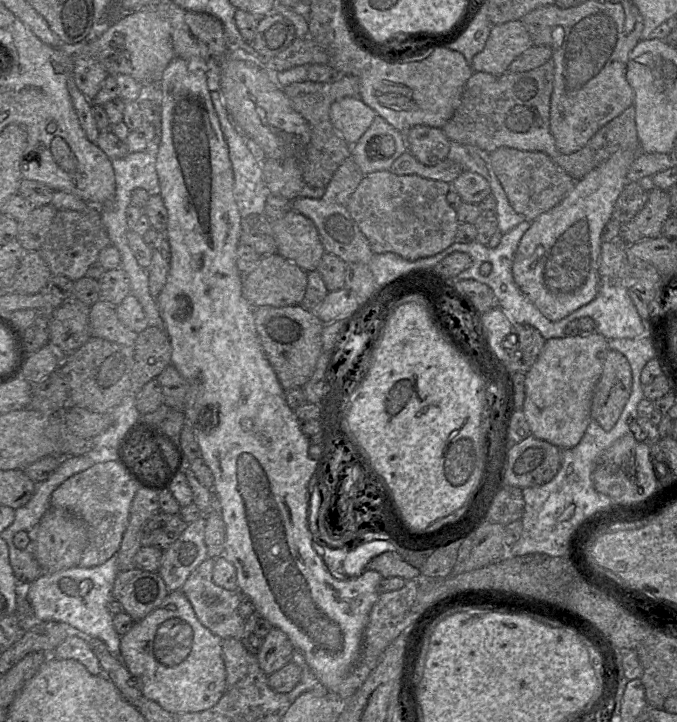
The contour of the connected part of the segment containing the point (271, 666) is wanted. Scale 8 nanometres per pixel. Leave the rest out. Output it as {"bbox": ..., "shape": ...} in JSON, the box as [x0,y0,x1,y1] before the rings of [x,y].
{"bbox":[257,628,294,676],"shape":[[[273,628],[264,638],[257,659],[263,672],[269,676],[292,662],[294,651],[288,635],[278,628]]]}

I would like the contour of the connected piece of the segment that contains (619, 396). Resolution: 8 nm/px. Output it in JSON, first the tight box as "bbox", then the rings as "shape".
{"bbox":[591,349,632,430],"shape":[[[609,349],[592,397],[591,419],[596,420],[604,430],[611,430],[629,399],[631,388],[632,372],[627,358],[619,351]]]}

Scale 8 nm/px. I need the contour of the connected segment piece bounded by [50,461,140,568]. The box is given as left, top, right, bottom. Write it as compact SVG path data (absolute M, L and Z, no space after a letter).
M119 461L96 463L73 475L59 485L51 495L51 508L62 508L81 518L87 525L88 544L79 567L95 567L112 558L119 550L128 527L130 508L139 483Z

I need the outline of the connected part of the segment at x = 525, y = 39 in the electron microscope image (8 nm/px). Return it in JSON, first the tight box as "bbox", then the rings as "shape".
{"bbox":[472,20,532,75],"shape":[[[520,20],[494,25],[481,52],[472,60],[474,72],[501,75],[519,55],[532,46],[532,39]]]}

